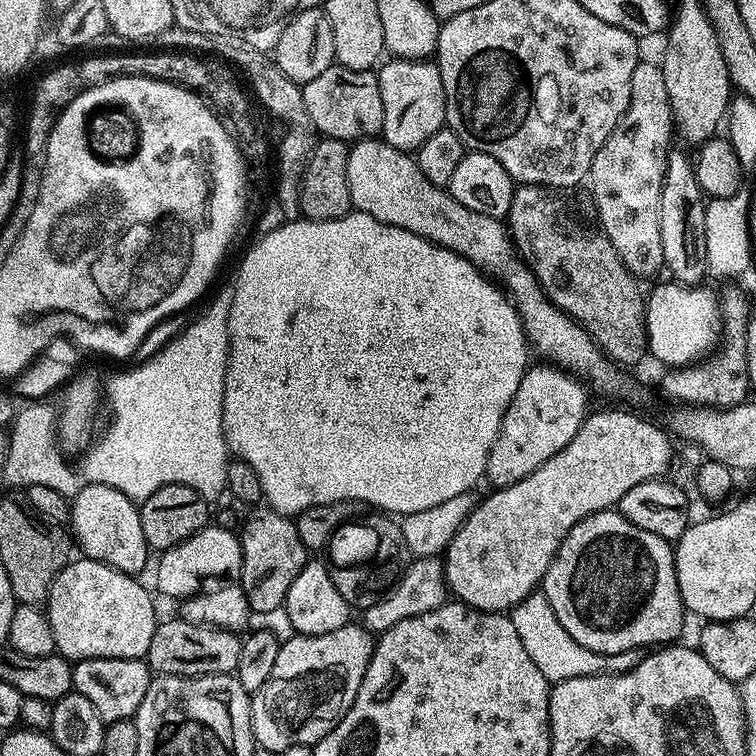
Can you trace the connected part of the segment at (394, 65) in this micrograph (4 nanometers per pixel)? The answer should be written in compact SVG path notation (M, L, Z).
M388 58L379 65L378 75L382 90L382 138L400 152L415 153L426 138L438 134L438 130L446 124L446 98L440 68L428 58Z

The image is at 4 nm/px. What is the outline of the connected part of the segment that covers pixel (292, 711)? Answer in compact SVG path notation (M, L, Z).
M355 622L343 624L338 630L330 630L330 634L318 634L317 636L292 634L289 635L289 640L285 639L281 643L278 650L278 659L274 661L274 670L270 670L270 678L266 678L266 682L257 692L251 693L252 738L259 747L270 750L274 754L279 754L282 750L286 750L295 744L311 744L315 746L322 738L326 738L326 734L330 734L330 730L334 730L334 726L338 726L338 722L352 708L354 698L358 694L358 686L362 686L362 678L366 674L366 666L370 666L370 658L374 647L373 633L365 630L359 623L356 624Z

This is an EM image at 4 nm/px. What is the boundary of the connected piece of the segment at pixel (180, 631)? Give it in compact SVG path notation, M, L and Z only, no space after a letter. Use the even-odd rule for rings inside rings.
M179 618L173 620L161 619L154 630L154 638L150 638L150 650L147 654L148 667L152 669L153 673L161 676L223 676L225 674L235 673L238 666L238 654L242 654L242 646L240 645L241 637L237 633L230 632L225 628L215 628L214 626L206 626L205 624L195 624L194 622L186 622Z

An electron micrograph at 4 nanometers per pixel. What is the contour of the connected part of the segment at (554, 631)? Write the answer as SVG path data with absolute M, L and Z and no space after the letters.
M543 591L531 592L521 604L511 609L510 615L514 622L514 630L518 630L518 638L522 638L522 646L526 646L526 654L530 654L534 666L542 670L542 674L549 682L582 678L583 676L599 676L610 672L627 672L637 662L638 656L635 651L604 656L600 652L586 650L586 646L574 642L574 638L566 634L566 626L558 622Z

